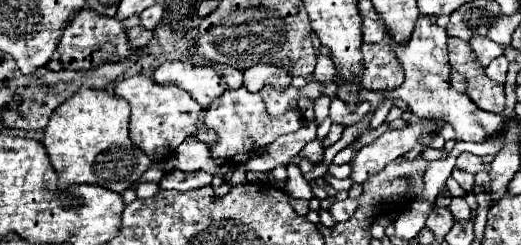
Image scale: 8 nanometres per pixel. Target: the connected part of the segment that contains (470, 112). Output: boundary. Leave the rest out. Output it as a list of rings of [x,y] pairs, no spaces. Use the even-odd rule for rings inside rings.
[[[420,16],[416,22],[416,28],[408,42],[396,42],[390,32],[384,34],[384,42],[396,52],[402,68],[404,68],[404,84],[390,92],[390,98],[402,98],[412,114],[418,118],[430,118],[430,120],[446,120],[452,124],[458,140],[484,140],[484,136],[490,136],[504,124],[500,114],[484,112],[480,110],[468,94],[460,94],[450,84],[450,64],[448,64],[448,32],[446,28],[440,28],[434,18]]]

